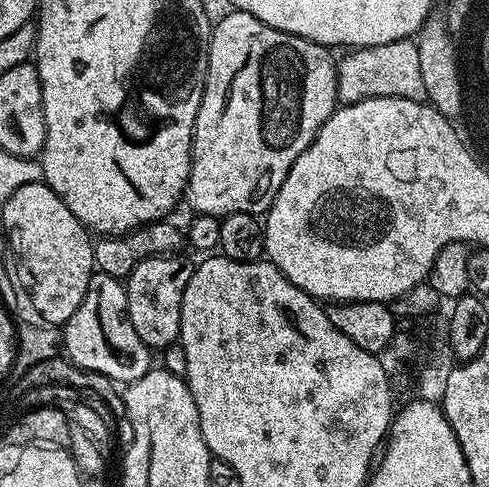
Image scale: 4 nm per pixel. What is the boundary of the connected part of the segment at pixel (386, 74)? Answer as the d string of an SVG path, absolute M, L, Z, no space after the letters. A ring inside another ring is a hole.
M406 39L395 43L367 45L346 53L349 54L337 61L337 100L341 105L359 103L372 97L426 100L416 40Z

